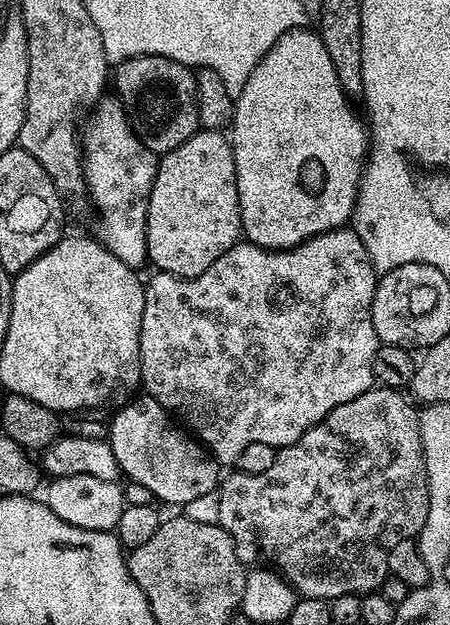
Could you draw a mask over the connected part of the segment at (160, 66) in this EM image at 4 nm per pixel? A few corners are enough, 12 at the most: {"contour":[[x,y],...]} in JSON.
{"contour":[[138,55],[114,94],[156,156],[200,130],[195,71]]}

